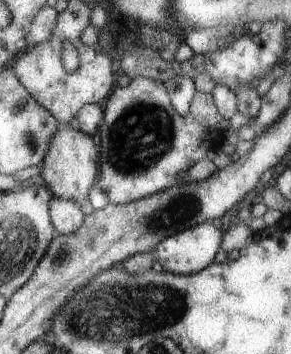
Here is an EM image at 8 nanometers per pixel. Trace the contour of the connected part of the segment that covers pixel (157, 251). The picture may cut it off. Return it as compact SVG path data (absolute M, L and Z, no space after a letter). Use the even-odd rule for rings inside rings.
M212 221L202 222L162 238L151 253L163 271L193 274L213 260L221 233Z

